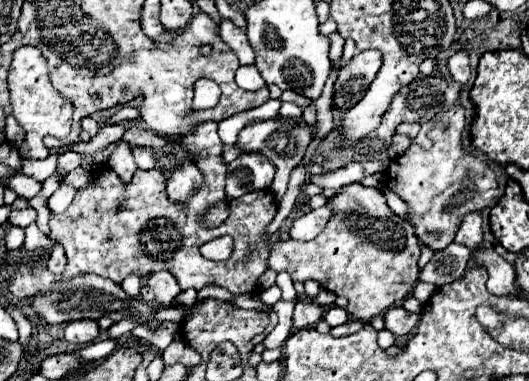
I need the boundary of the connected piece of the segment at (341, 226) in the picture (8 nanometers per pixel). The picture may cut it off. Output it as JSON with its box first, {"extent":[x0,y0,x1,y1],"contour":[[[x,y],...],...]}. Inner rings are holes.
{"extent":[269,184,419,322],"contour":[[[349,184],[329,200],[335,216],[325,232],[313,242],[283,242],[273,244],[269,268],[289,272],[295,282],[317,280],[325,290],[349,300],[347,312],[355,320],[369,322],[373,316],[403,302],[419,278],[419,240],[409,220],[391,212],[385,196],[377,188]]]}

